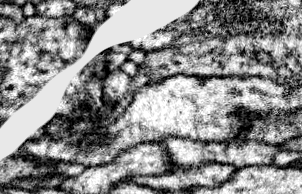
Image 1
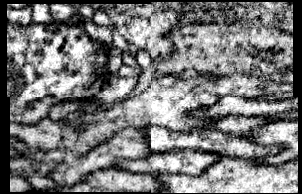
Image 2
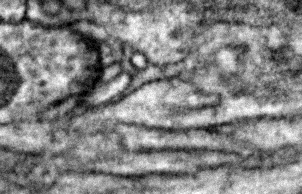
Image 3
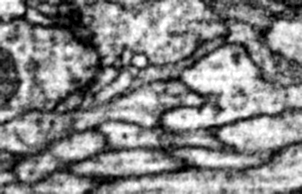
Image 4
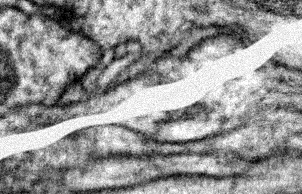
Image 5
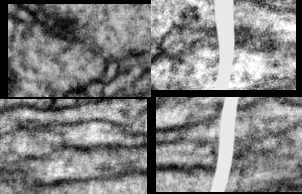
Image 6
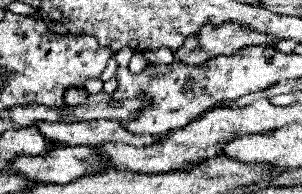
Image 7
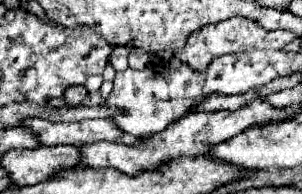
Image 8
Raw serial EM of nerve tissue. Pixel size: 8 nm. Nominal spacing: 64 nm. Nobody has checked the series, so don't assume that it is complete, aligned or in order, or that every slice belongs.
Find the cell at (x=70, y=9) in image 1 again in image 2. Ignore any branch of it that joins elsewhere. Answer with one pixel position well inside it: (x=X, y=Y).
(x=61, y=12)

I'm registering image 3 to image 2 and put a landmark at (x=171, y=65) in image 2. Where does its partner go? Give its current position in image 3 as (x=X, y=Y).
(x=181, y=64)

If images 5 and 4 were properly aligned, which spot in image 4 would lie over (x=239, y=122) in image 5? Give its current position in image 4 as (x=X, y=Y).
(x=235, y=114)

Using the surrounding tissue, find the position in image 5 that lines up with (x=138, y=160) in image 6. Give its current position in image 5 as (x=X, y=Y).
(x=148, y=167)

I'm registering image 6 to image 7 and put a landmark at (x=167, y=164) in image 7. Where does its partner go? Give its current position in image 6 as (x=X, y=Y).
(x=167, y=161)

